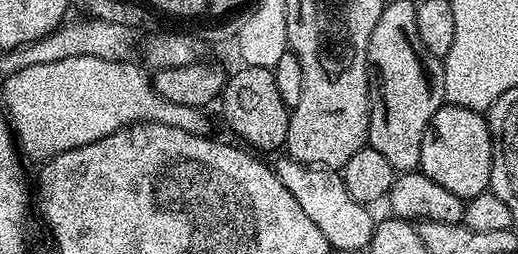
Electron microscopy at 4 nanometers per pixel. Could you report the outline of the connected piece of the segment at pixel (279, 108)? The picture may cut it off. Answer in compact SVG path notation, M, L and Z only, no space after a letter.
M241 66L238 72L228 77L221 90L219 105L229 128L238 136L238 141L244 142L250 149L262 148L269 152L272 148L280 149L287 138L290 109L279 95L275 86L272 68L259 66Z

